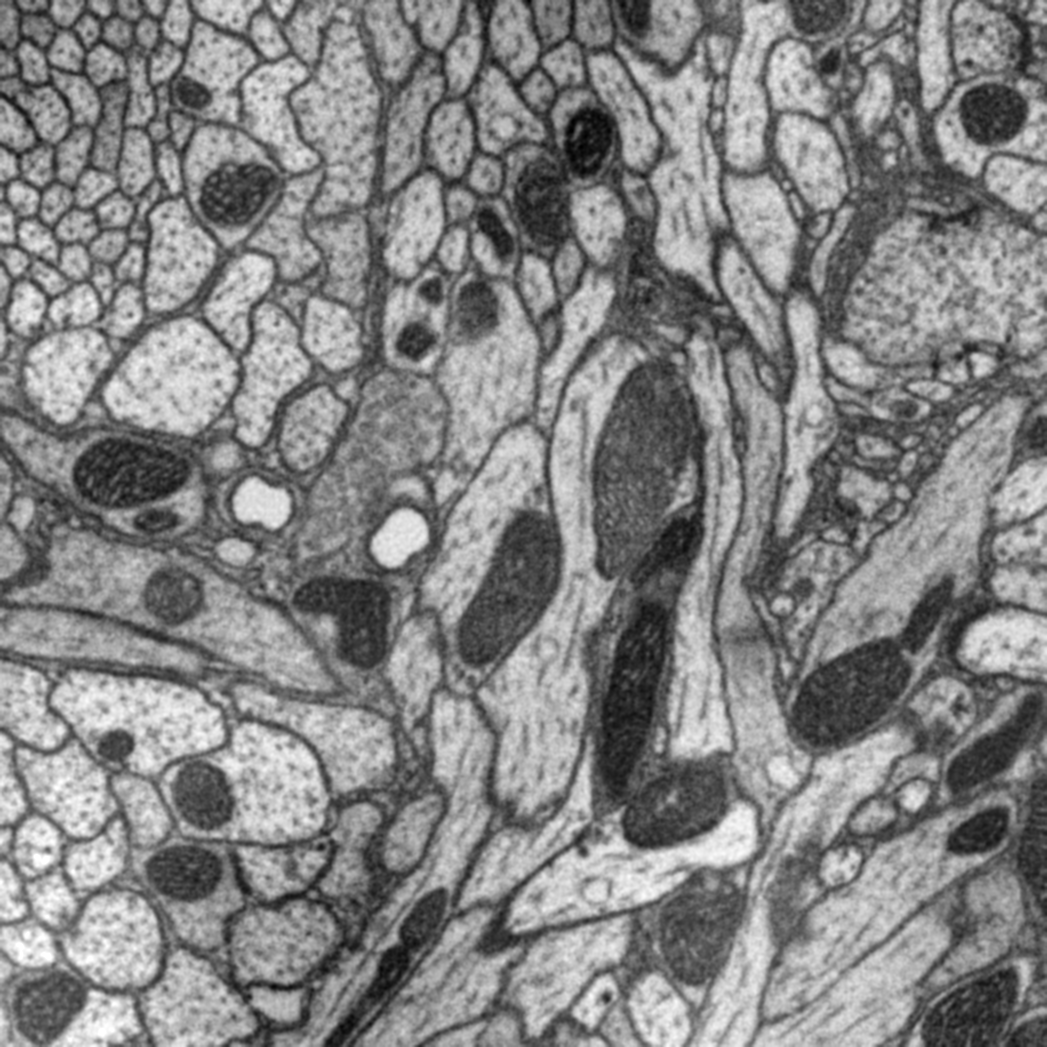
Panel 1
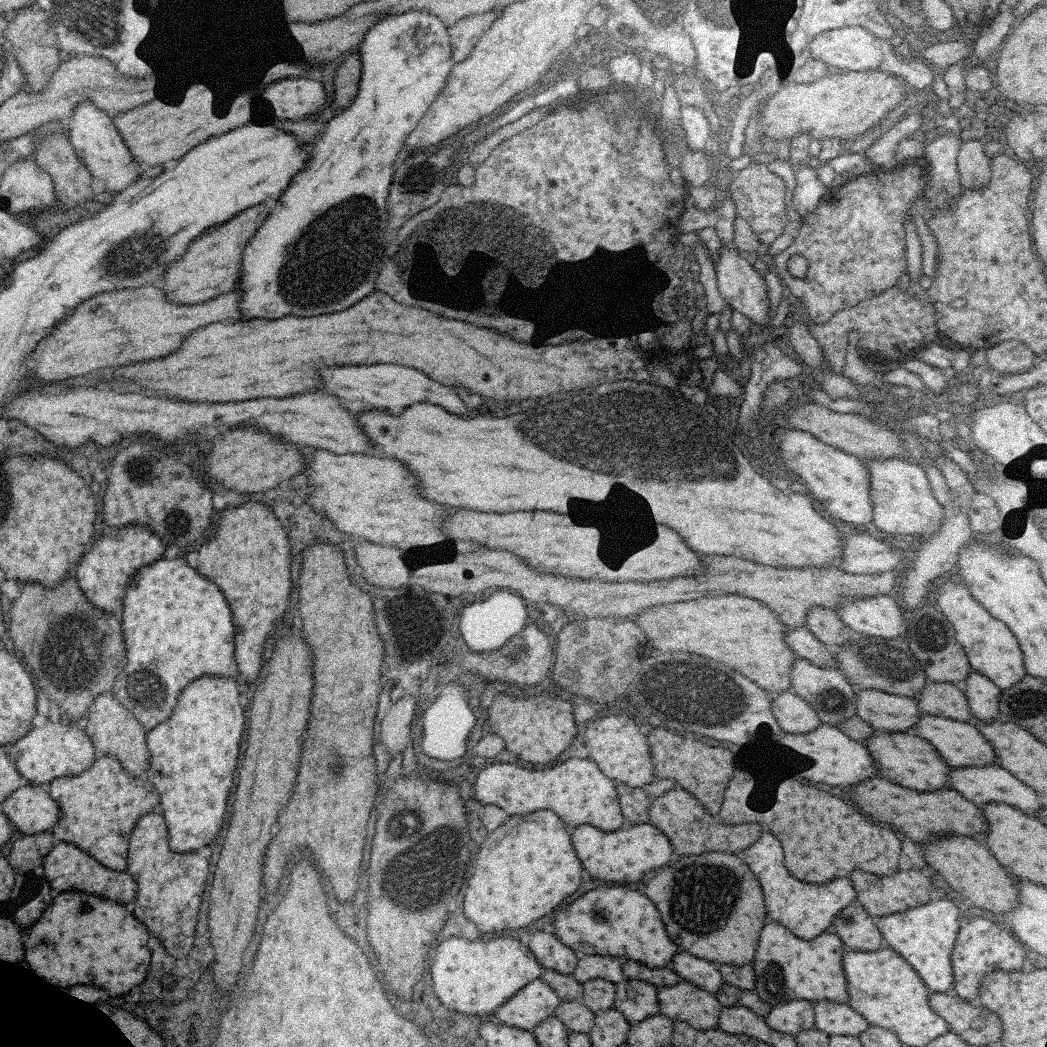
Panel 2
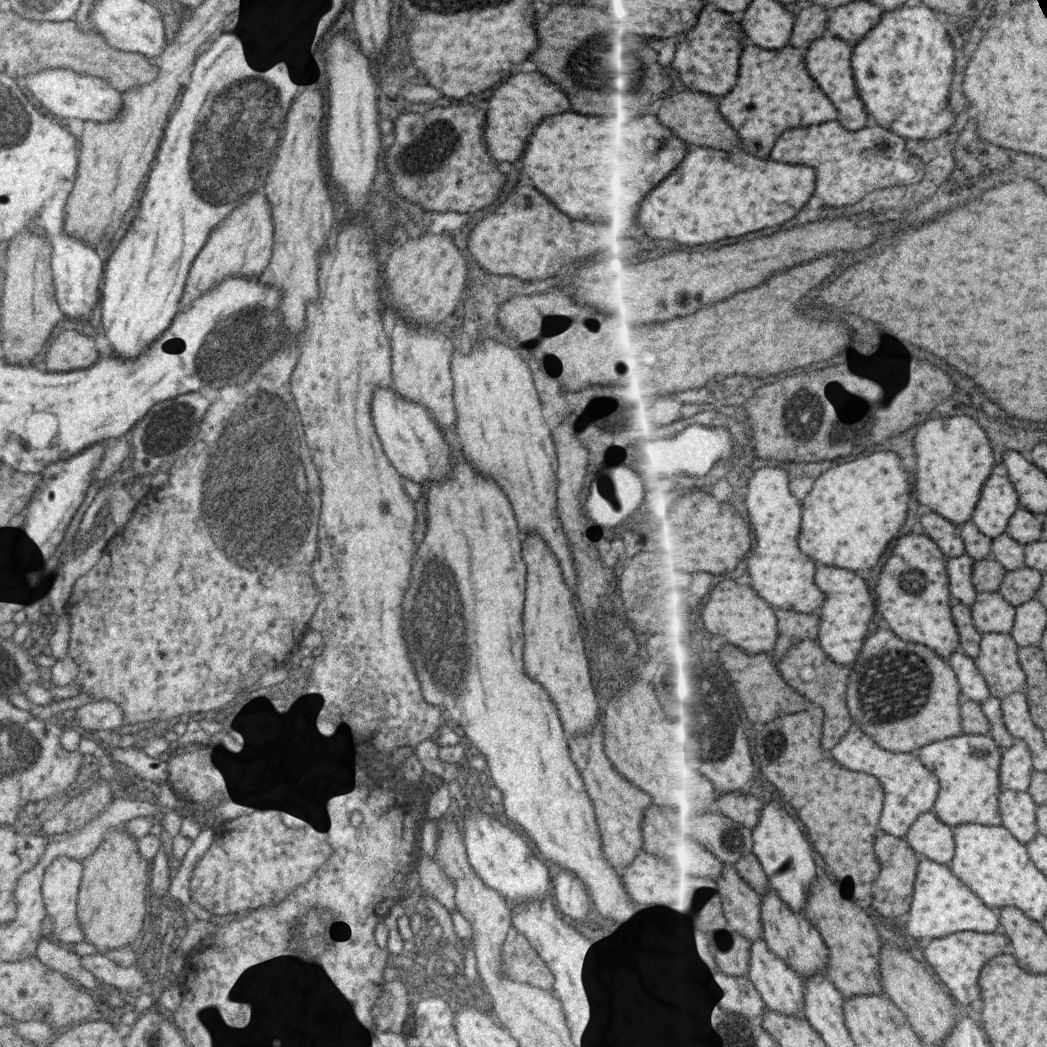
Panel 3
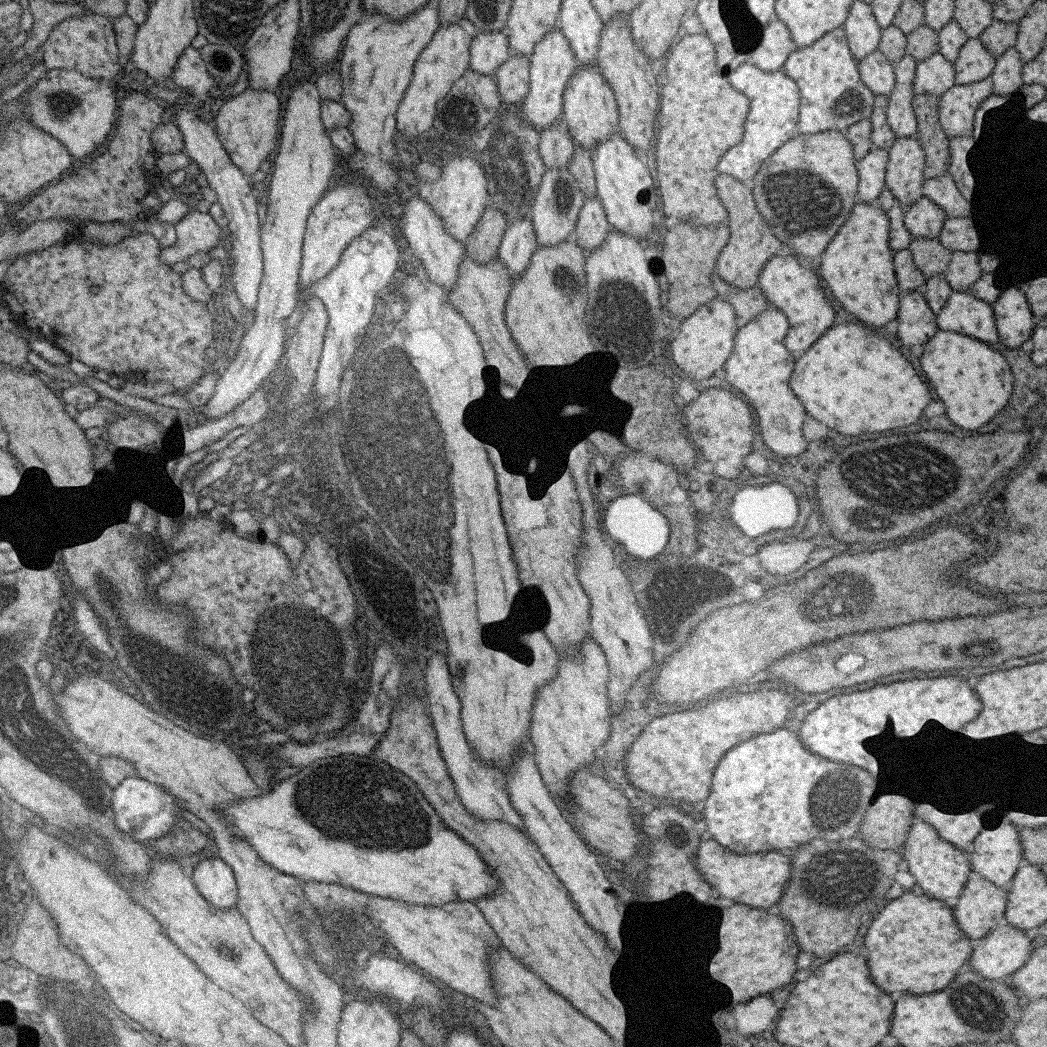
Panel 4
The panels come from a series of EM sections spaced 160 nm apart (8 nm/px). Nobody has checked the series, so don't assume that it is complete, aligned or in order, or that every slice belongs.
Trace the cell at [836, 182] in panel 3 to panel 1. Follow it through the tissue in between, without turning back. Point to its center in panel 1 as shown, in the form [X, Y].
[9, 696]

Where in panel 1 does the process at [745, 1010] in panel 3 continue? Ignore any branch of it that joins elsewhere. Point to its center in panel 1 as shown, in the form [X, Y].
[565, 64]

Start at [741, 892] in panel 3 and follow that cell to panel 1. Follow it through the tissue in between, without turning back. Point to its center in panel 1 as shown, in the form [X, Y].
[485, 177]

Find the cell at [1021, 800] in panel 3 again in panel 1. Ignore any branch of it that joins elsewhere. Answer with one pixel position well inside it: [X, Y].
[176, 24]

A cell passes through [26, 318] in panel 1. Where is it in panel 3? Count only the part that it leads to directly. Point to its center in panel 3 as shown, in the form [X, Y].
[1032, 487]

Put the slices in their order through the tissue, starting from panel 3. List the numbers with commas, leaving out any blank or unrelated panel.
3, 2, 4, 1

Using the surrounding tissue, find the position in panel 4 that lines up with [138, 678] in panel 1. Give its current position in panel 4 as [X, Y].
[908, 678]

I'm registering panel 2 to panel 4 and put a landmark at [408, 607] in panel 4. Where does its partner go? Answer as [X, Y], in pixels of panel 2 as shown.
[493, 384]

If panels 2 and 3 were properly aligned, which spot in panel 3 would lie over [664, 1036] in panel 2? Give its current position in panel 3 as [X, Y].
[1042, 644]

